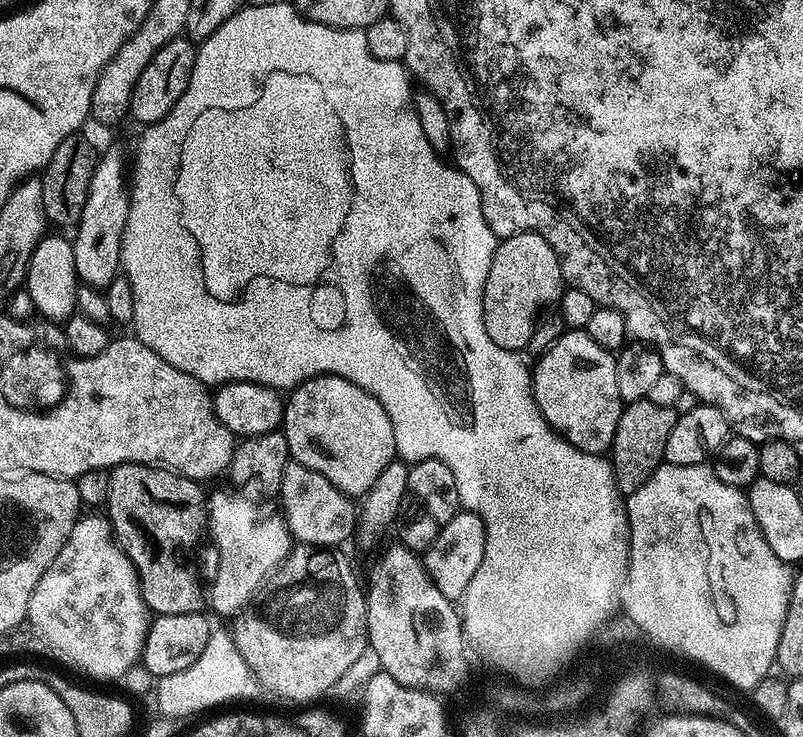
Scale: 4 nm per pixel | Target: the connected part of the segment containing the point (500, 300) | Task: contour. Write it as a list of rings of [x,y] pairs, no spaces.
[[[519,232],[513,236],[503,237],[497,243],[496,253],[490,262],[490,274],[486,274],[484,287],[486,334],[490,334],[490,338],[494,338],[498,346],[511,352],[519,353],[527,349],[530,334],[534,334],[534,326],[542,310],[555,305],[565,287],[566,281],[558,258],[550,242],[542,238],[542,234]]]

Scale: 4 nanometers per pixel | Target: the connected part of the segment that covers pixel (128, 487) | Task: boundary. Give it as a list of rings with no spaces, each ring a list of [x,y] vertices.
[[[118,464],[109,471],[108,477],[110,494],[106,516],[112,525],[116,543],[130,558],[136,575],[140,577],[140,593],[149,613],[165,616],[201,611],[206,604],[206,588],[200,585],[202,572],[198,567],[196,551],[201,547],[200,539],[206,536],[206,492],[204,496],[200,489],[203,487],[180,472],[154,464]]]

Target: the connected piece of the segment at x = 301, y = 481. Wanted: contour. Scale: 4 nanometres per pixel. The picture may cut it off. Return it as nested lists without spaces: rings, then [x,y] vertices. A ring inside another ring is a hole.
[[[289,462],[286,470],[282,470],[278,499],[284,507],[282,519],[288,525],[293,541],[313,544],[316,548],[335,548],[344,546],[357,531],[358,508],[353,497],[338,490],[330,478],[322,478],[318,470],[310,470],[310,466]]]

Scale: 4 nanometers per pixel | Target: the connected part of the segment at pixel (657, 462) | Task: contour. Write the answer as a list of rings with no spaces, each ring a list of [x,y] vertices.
[[[647,398],[625,403],[610,449],[612,473],[616,475],[616,489],[621,494],[638,490],[638,486],[642,486],[642,482],[646,482],[650,474],[654,474],[654,470],[664,463],[666,438],[670,438],[670,430],[674,430],[676,417],[674,408],[658,406]]]

